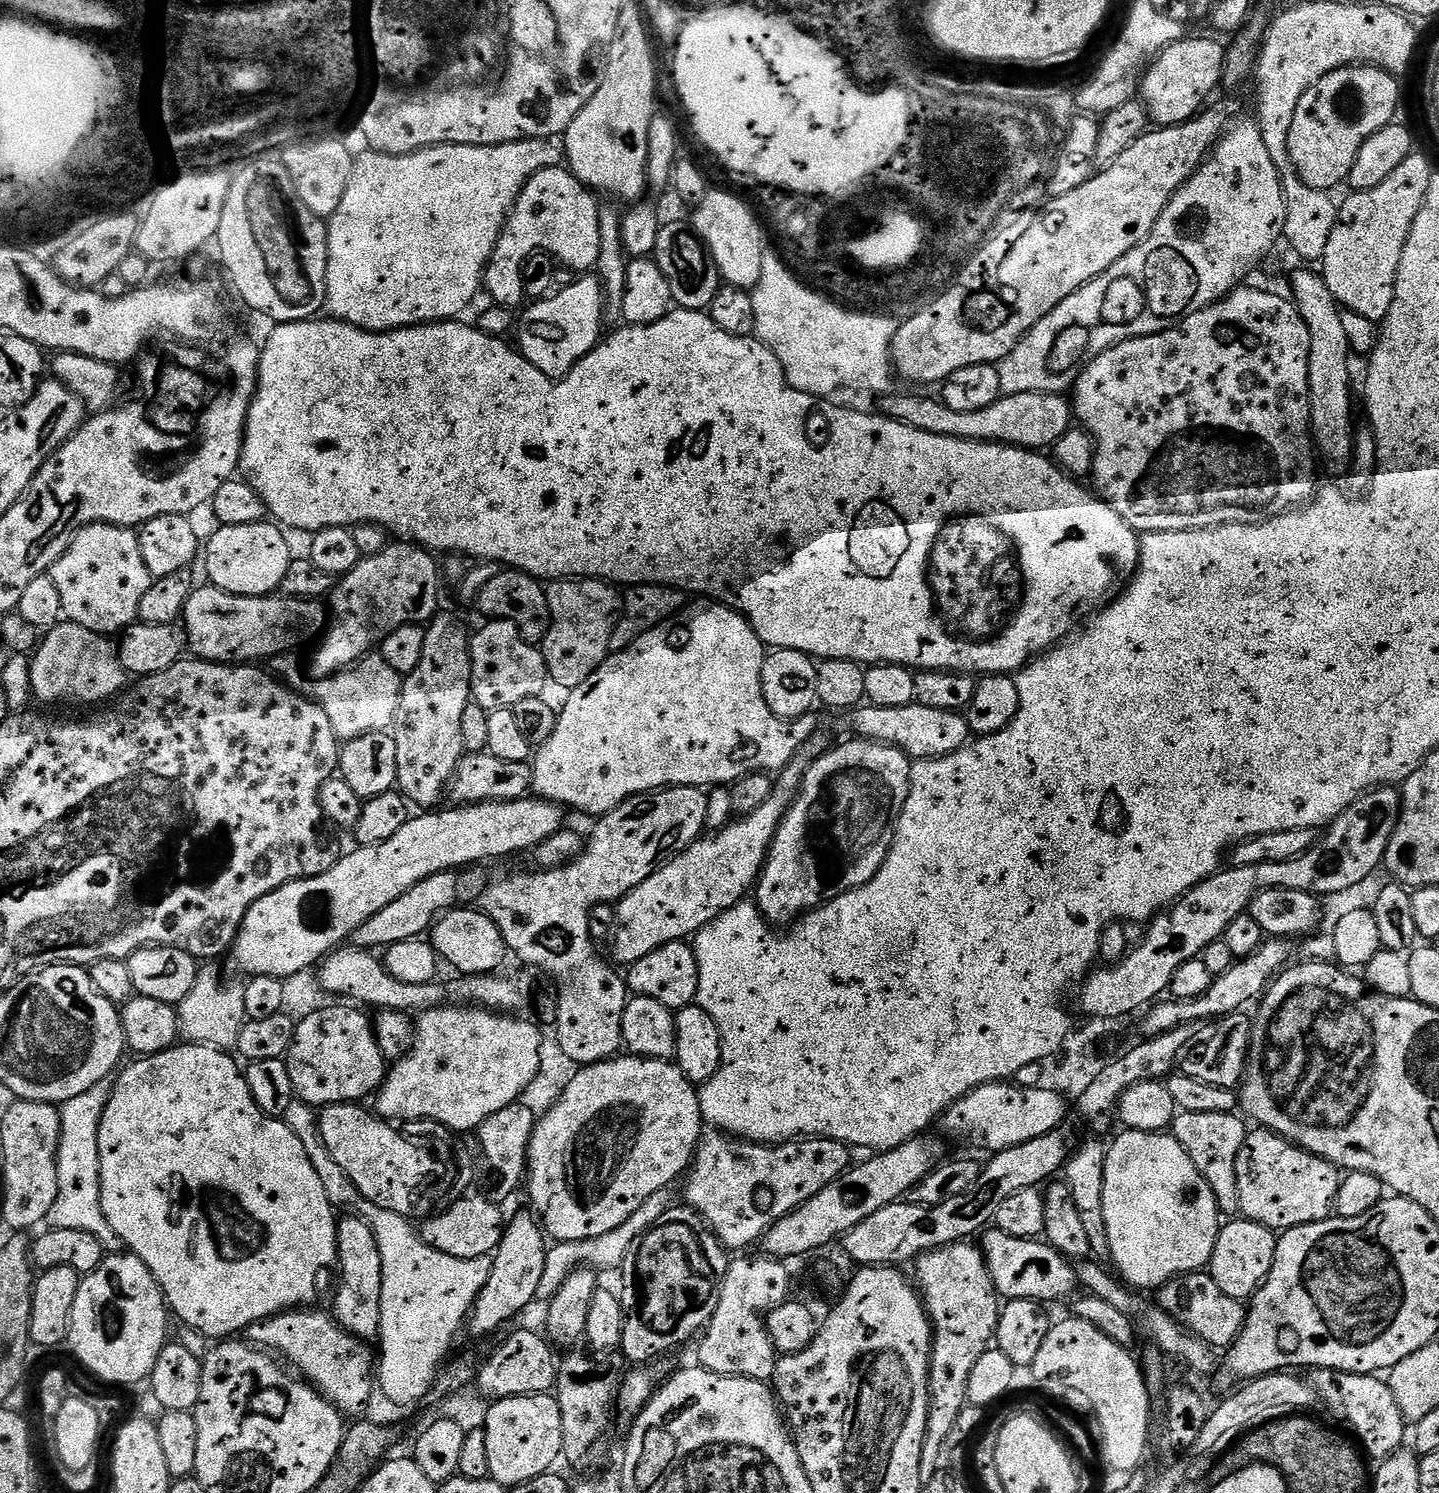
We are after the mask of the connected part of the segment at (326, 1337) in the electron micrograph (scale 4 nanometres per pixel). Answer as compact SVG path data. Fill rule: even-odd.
M316 1310L281 1312L279 1316L271 1316L268 1320L259 1320L258 1323L247 1329L247 1339L253 1345L264 1350L271 1350L283 1357L303 1379L325 1396L340 1413L360 1412L371 1402L372 1392L374 1396L374 1381L378 1376L378 1360L374 1355L373 1345L346 1331L336 1320L335 1315L328 1313L327 1316L324 1312L312 1311Z

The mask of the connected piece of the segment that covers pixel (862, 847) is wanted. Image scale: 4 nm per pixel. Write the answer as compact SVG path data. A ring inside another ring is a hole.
M852 738L849 744L840 744L837 748L829 747L823 756L809 763L808 770L804 773L804 780L800 783L801 790L796 793L796 799L788 807L788 812L784 816L783 822L778 826L776 836L772 839L772 845L768 847L768 855L763 868L760 869L760 878L757 880L754 889L754 903L769 925L791 925L801 914L807 914L813 908L821 908L824 904L829 904L831 900L837 900L842 894L853 892L855 888L860 888L863 884L871 882L874 874L878 874L878 870L884 865L888 857L888 851L896 833L896 820L902 814L908 791L912 785L912 765L913 761L902 749L895 748L892 744L879 744L877 740L863 738Z

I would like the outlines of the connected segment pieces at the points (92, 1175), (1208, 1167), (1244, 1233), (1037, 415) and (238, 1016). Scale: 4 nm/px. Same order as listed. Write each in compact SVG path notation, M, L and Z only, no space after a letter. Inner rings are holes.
M111 1079L98 1082L98 1086L90 1086L86 1094L78 1094L78 1098L70 1098L59 1105L60 1109L60 1141L58 1142L58 1198L54 1198L54 1206L50 1206L46 1224L49 1229L86 1230L86 1234L94 1234L104 1247L105 1253L120 1254L125 1251L122 1238L106 1222L106 1214L102 1214L102 1186L100 1185L100 1147L98 1134L102 1126L102 1114L112 1097Z
M1180 1112L1172 1121L1170 1129L1171 1135L1176 1137L1182 1150L1186 1150L1186 1154L1190 1154L1190 1162L1194 1162L1198 1174L1202 1174L1202 1178L1206 1178L1206 1186L1210 1186L1210 1190L1214 1190L1216 1205L1228 1218L1235 1217L1240 1211L1238 1154L1242 1150L1249 1131L1249 1125L1236 1112L1219 1112L1218 1114Z
M1236 1218L1225 1223L1216 1239L1210 1265L1210 1275L1218 1290L1222 1290L1222 1294L1230 1294L1230 1298L1235 1300L1251 1301L1274 1266L1277 1239L1273 1229L1255 1224L1252 1220Z
M1010 394L1001 395L998 402L982 410L950 410L943 399L932 396L896 396L884 400L883 415L891 420L914 426L914 430L926 430L926 434L938 434L946 438L973 440L983 444L1009 444L1015 448L1048 450L1073 427L1074 413L1069 397L1064 394Z
M208 962L197 971L190 994L186 994L186 998L182 998L178 1005L180 1036L189 1044L209 1044L212 1048L232 1050L238 1042L242 1026L248 1020L246 994L243 983L227 984L220 977L216 966L215 963Z

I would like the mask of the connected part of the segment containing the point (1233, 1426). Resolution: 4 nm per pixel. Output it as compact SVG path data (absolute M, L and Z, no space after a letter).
M1288 1370L1271 1372L1268 1376L1259 1376L1257 1380L1249 1380L1243 1386L1237 1387L1240 1389L1233 1396L1226 1397L1217 1408L1215 1405L1209 1411L1206 1427L1196 1440L1195 1451L1223 1453L1229 1442L1243 1436L1253 1426L1269 1418L1283 1417L1291 1413L1288 1412L1291 1408L1308 1408L1312 1403L1315 1405L1318 1400L1315 1389L1305 1377L1303 1380L1300 1376L1303 1375L1293 1374Z

